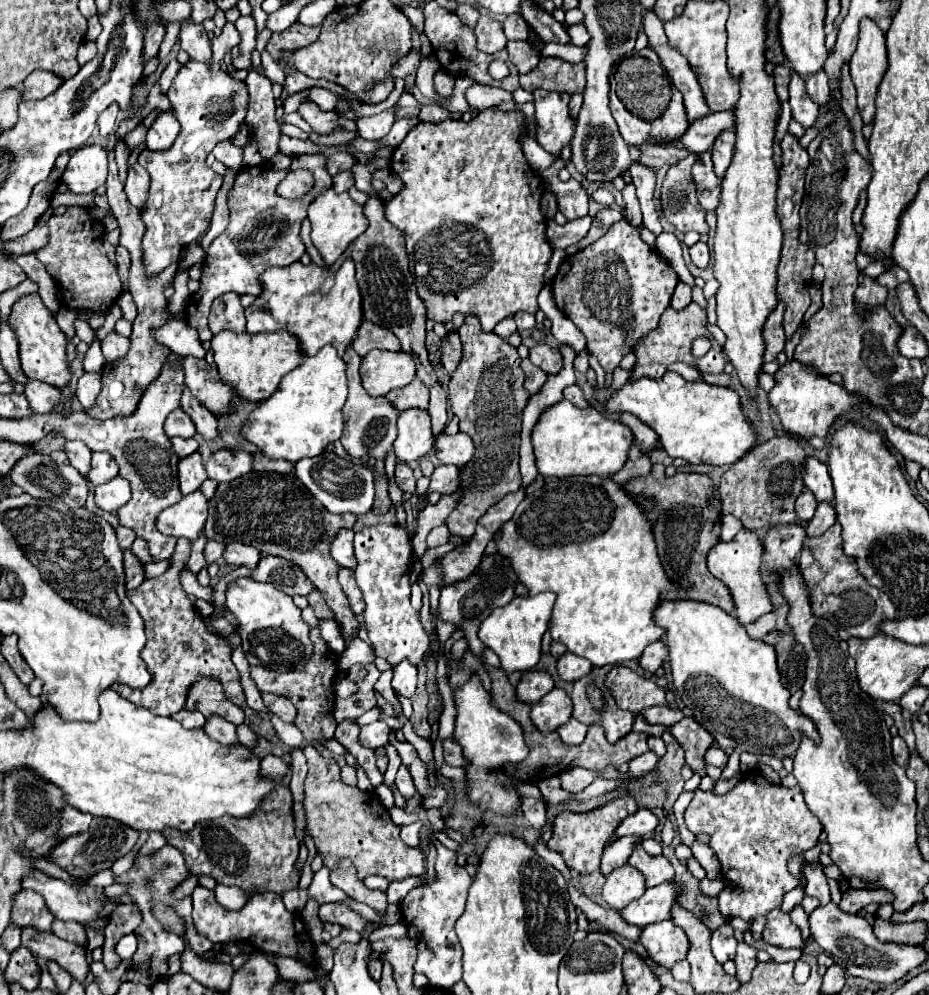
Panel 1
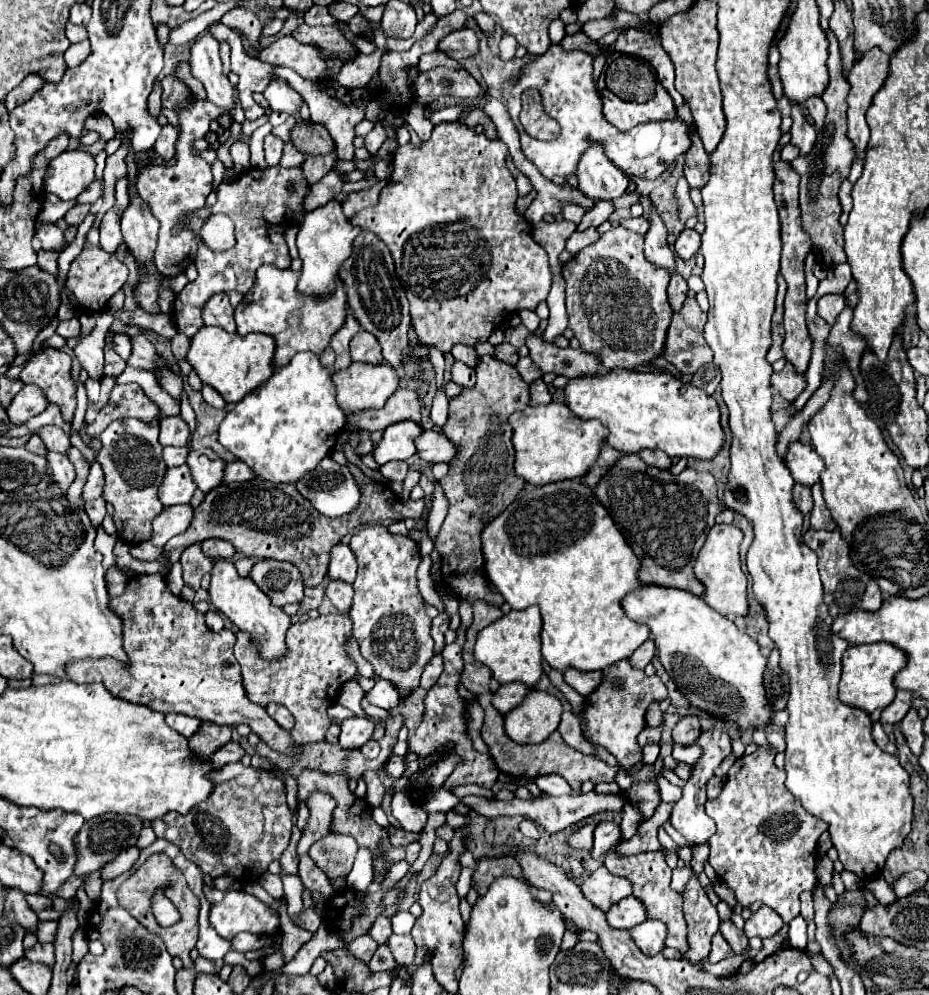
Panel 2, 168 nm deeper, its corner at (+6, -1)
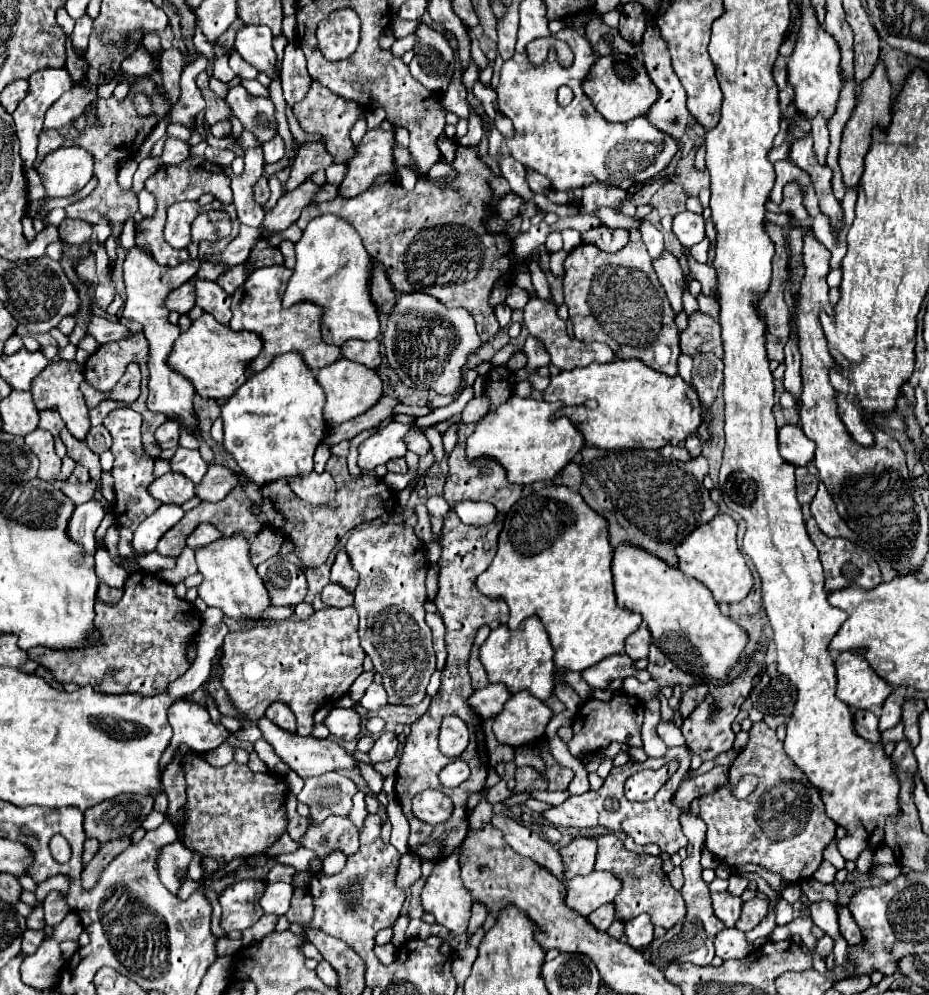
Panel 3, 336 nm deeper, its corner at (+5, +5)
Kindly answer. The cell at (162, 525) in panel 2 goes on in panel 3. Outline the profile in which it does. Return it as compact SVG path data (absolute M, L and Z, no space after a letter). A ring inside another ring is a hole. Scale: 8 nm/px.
M162 505L154 515L150 515L146 521L142 521L138 525L138 529L134 531L132 547L138 553L154 551L156 543L160 541L160 537L170 527L174 527L182 517L184 517L184 509L180 505Z

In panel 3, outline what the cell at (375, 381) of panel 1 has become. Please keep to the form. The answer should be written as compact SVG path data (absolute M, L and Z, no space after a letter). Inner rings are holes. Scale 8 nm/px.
M340 357L338 361L322 367L318 371L316 379L326 391L324 415L326 415L328 423L342 423L342 421L348 421L356 415L360 415L360 413L366 413L382 397L382 379L380 379L378 371L368 369L366 365L360 365L360 363L344 359L344 357Z

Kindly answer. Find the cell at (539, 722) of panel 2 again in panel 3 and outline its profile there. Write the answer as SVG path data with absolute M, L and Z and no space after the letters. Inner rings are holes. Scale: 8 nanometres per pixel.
M518 691L506 701L502 713L494 717L492 729L494 729L494 735L500 743L506 743L506 745L512 745L512 747L522 747L522 745L542 737L544 731L546 731L546 725L550 723L552 717L554 717L554 713L544 701L536 699L530 691Z

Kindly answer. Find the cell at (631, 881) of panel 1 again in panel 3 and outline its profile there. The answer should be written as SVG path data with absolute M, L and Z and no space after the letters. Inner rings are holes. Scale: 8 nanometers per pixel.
M592 871L590 875L570 879L566 887L566 905L586 917L596 907L614 901L620 889L622 881L610 871Z

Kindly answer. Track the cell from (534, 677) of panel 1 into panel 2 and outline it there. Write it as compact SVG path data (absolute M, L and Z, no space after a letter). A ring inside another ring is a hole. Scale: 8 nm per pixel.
M521 683L501 685L499 691L493 693L491 703L493 703L493 707L495 707L501 715L505 715L505 713L509 713L513 707L517 707L517 705L523 701L523 697L527 695L527 691L529 691L529 689L527 689L525 685L521 685Z

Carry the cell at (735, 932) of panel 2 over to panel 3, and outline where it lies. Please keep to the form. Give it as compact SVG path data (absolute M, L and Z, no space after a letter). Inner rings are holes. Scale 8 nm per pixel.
M728 891L726 893L712 893L712 905L714 905L716 917L726 927L736 927L736 921L742 913L742 899L740 897L732 897Z

